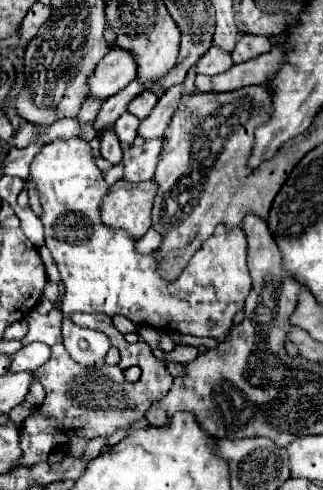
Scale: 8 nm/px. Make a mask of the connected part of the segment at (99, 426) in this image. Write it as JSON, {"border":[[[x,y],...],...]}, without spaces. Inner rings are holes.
{"border":[[[54,307],[46,315],[38,313],[36,309],[28,313],[30,331],[22,339],[22,345],[40,341],[40,343],[48,345],[52,353],[50,353],[50,359],[34,371],[34,377],[42,383],[42,387],[46,391],[46,397],[40,405],[40,411],[36,409],[34,413],[30,413],[20,427],[20,449],[24,455],[20,457],[18,465],[34,467],[36,463],[46,461],[50,451],[66,445],[72,437],[86,437],[86,439],[108,437],[120,429],[132,427],[136,421],[140,421],[144,417],[148,407],[156,399],[160,399],[160,395],[166,395],[168,389],[172,387],[174,377],[168,373],[166,361],[154,357],[150,345],[144,341],[138,341],[134,345],[126,343],[124,335],[114,327],[114,323],[108,315],[76,313],[76,315],[72,315],[72,321],[78,323],[80,327],[90,327],[90,329],[106,333],[110,337],[112,345],[120,349],[122,359],[116,367],[110,367],[110,365],[96,367],[94,375],[92,375],[92,367],[82,367],[64,349],[62,333],[60,333],[62,313],[58,307]],[[132,365],[138,365],[142,369],[142,377],[136,383],[128,383],[124,379],[124,371]]]}

